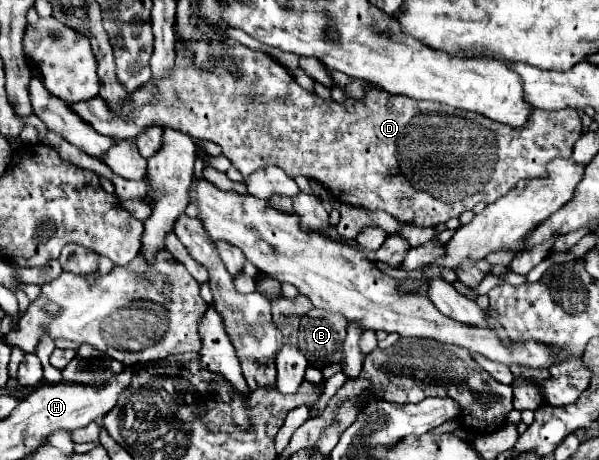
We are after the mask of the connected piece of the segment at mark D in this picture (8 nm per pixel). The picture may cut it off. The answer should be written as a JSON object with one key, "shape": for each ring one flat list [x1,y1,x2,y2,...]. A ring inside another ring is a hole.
{"shape":[[225,38,223,44,233,50,231,58,237,64,239,76,233,76,233,72,221,64,221,56,215,54,211,54,215,64,205,68,195,66,195,52,179,40,173,70,163,78,151,78,143,84,143,88,131,92,123,100,119,112,113,112,101,96,71,108,99,134,113,138,135,138,151,124,161,124,163,128,169,126,197,140,211,140,219,144,223,156,227,156,243,176,249,176,265,166,279,166,291,178,305,176,325,184,327,190,343,204,365,210,383,210,399,222,413,226,443,224,449,218,457,218,465,210,473,210,477,202,495,202,513,190,519,180,543,178,547,174,545,166,553,158,571,158,573,144,583,134,575,108,565,108,563,112,533,108,531,120,527,120,523,128,507,128,505,124,495,124,485,116,461,108,451,108,439,102,419,102,407,96,393,96,381,88,367,92,367,100,351,100,349,96,345,102,335,102,331,98,323,100,315,92,303,90,285,66,269,54,253,52,233,38]]}

